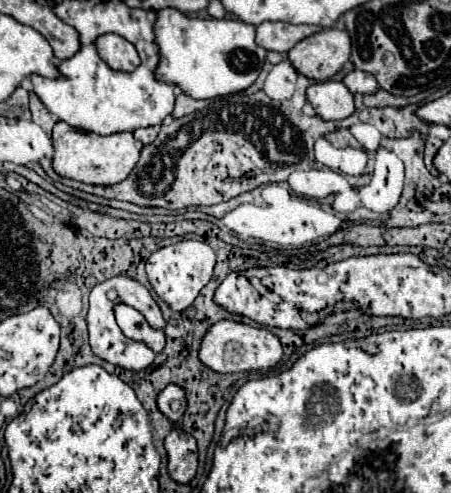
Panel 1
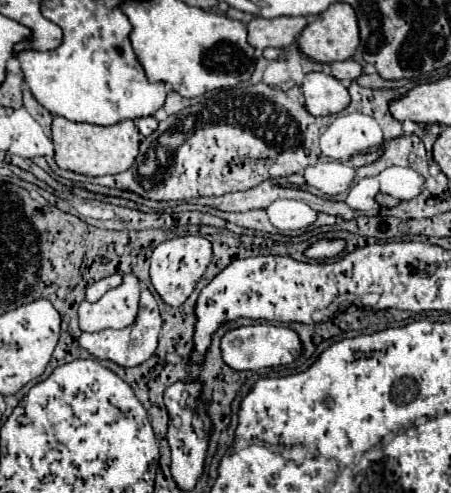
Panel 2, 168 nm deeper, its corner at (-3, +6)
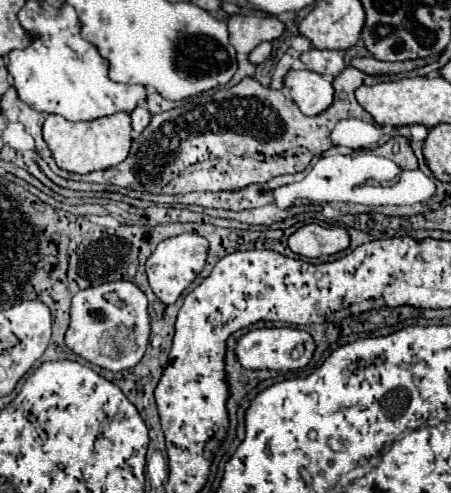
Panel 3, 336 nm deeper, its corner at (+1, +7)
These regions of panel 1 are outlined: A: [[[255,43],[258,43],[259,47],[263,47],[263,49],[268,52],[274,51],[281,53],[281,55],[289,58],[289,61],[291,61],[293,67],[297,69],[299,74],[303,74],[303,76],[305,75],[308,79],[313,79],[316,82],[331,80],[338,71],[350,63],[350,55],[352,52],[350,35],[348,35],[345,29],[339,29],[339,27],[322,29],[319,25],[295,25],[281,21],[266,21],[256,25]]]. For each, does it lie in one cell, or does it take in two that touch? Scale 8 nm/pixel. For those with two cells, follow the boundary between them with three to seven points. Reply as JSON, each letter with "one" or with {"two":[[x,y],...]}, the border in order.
{"A":{"two":[[322,30],[318,30],[299,40],[285,56]]}}

